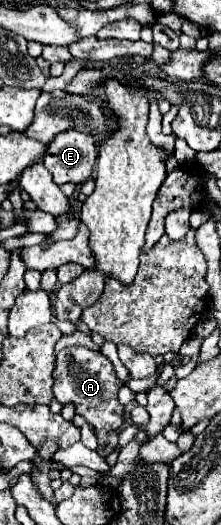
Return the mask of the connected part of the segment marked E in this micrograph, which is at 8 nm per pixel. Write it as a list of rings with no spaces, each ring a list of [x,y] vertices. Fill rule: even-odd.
[[[73,130],[57,134],[55,140],[47,146],[47,154],[43,158],[45,168],[53,174],[57,184],[83,184],[91,176],[95,162],[95,138],[91,134]]]

